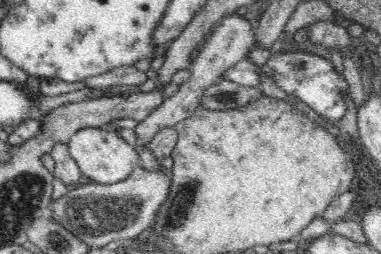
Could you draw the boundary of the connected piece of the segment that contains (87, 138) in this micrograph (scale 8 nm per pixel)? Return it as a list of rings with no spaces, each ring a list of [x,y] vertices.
[[[85,127],[69,138],[67,147],[71,157],[79,166],[84,181],[98,184],[119,183],[128,178],[135,168],[141,166],[136,148],[116,131],[102,130],[100,127]]]

